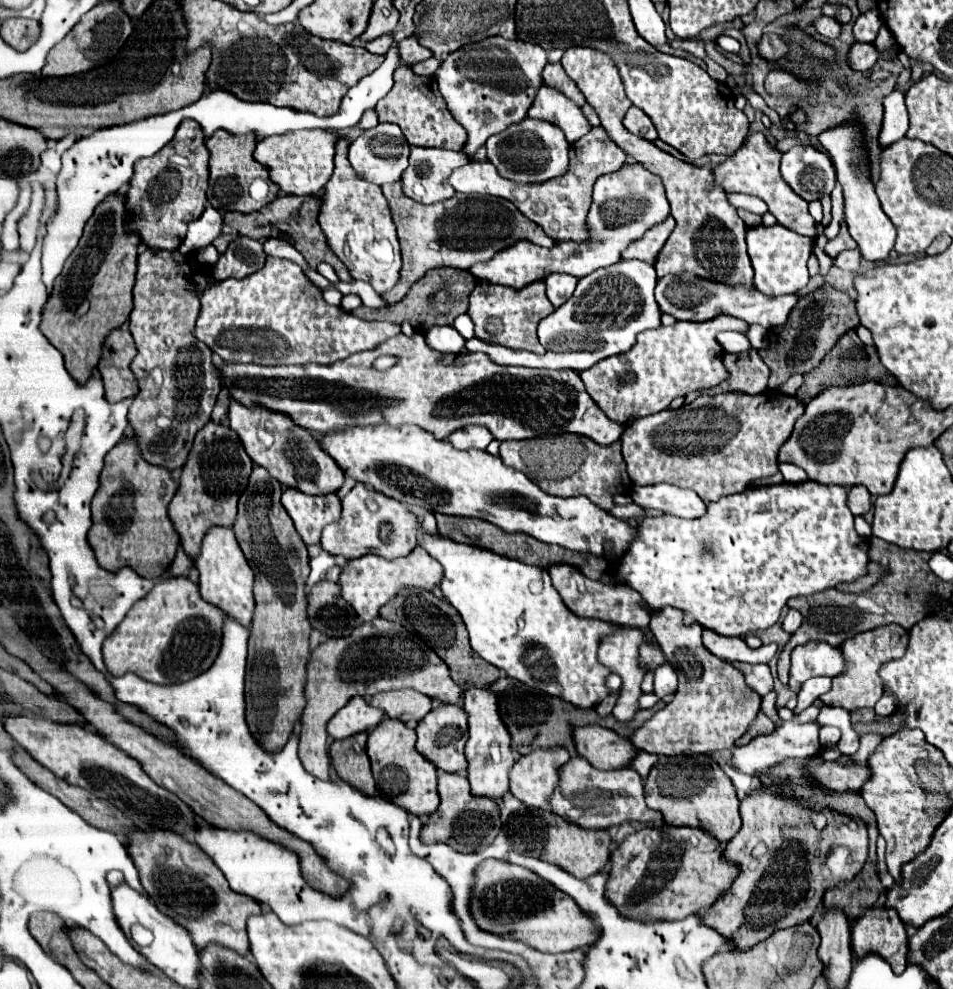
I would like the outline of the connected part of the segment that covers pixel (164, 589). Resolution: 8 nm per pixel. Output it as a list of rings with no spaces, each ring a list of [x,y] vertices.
[[[161,577],[155,587],[139,599],[119,627],[103,643],[103,659],[113,675],[123,675],[127,671],[151,681],[151,683],[183,683],[201,673],[205,673],[219,655],[223,639],[223,621],[227,613],[213,603],[207,603],[199,595],[199,587],[187,577]]]

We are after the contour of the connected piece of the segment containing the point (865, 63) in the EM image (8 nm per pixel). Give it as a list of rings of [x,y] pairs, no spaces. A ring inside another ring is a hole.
[[[853,43],[851,47],[851,53],[849,53],[849,65],[853,69],[869,69],[871,65],[875,65],[875,61],[879,59],[879,53],[873,45],[867,45],[867,43]]]

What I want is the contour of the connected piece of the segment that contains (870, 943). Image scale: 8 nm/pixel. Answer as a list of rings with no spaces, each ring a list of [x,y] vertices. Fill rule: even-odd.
[[[869,907],[853,923],[851,941],[855,945],[855,957],[863,957],[863,953],[881,953],[895,973],[903,973],[907,967],[909,939],[895,909]]]

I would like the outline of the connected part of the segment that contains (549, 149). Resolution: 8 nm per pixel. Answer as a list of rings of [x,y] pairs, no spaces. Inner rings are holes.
[[[531,117],[523,119],[519,125],[511,125],[511,129],[505,129],[503,133],[491,135],[485,143],[485,149],[499,175],[515,183],[545,183],[561,177],[569,169],[569,143],[563,137],[563,131],[551,123]]]

